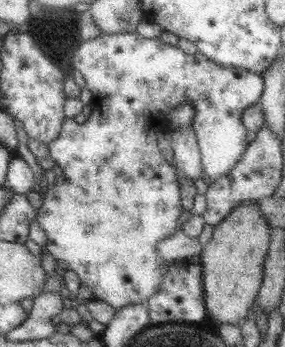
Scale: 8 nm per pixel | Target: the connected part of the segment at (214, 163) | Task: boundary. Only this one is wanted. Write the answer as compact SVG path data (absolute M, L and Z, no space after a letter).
M136 32L117 33L115 35L99 34L95 39L83 41L83 43L77 47L77 51L73 53L71 63L73 64L73 68L83 76L85 88L91 91L94 98L89 103L91 111L88 118L85 118L85 122L76 123L73 121L73 118L63 119L59 135L57 135L56 139L53 139L53 142L46 145L48 148L48 157L51 157L54 163L60 167L63 176L55 176L54 183L47 185L45 193L42 196L41 205L36 209L36 221L37 225L45 232L44 248L48 253L55 260L61 259L61 261L67 264L67 270L73 271L73 273L79 277L81 286L90 290L92 299L103 301L103 303L107 303L107 305L111 305L113 309L118 310L129 304L147 302L149 296L155 294L154 292L160 284L161 276L163 276L163 272L167 270L167 263L165 263L165 261L159 257L159 253L157 253L157 242L173 235L177 231L178 226L176 225L176 221L183 210L181 207L181 195L176 172L174 168L167 163L167 160L162 157L161 151L157 146L157 131L159 131L163 119L167 117L171 109L174 109L179 103L183 103L183 101L193 107L194 116L191 126L196 134L196 143L199 149L202 171L204 171L210 179L214 180L219 176L227 174L233 165L235 165L235 162L242 157L243 151L247 148L248 143L247 139L245 139L245 137L247 137L247 129L241 124L241 111L260 101L264 82L260 74L243 69L236 69L235 67L220 67L213 63L213 61L205 58L201 53L196 52L193 55L187 55L187 53L183 53L181 49L173 47L173 45L162 43L160 38L144 39Z

